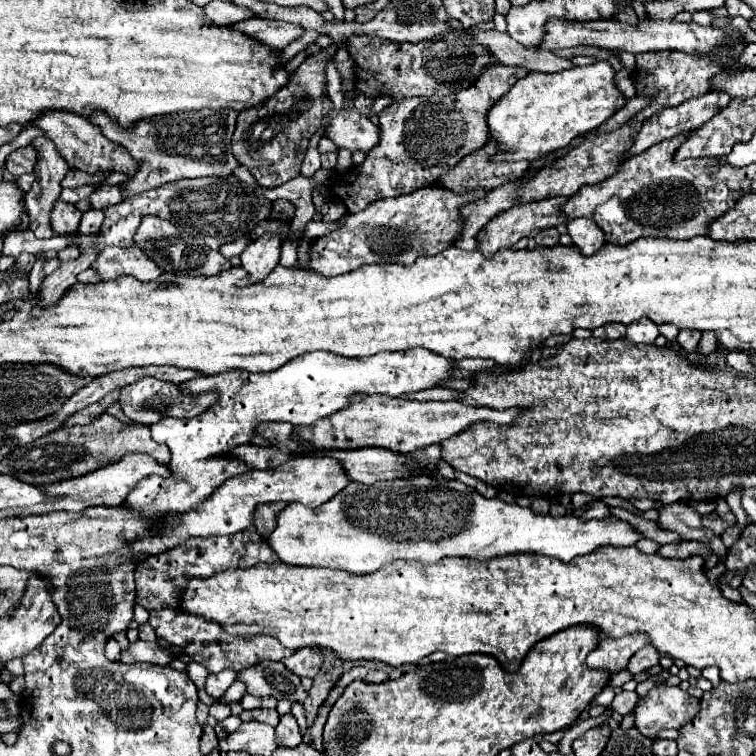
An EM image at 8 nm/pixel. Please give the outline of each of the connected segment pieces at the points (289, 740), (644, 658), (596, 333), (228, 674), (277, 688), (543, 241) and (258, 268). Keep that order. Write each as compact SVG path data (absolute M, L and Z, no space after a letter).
M291 713L281 715L281 723L277 725L275 733L277 733L279 747L297 747L297 743L301 743L301 731Z
M645 645L643 649L639 649L639 651L629 659L627 671L629 671L631 675L637 675L637 673L641 673L641 671L645 671L645 669L655 667L657 663L659 663L657 651L653 651L649 645Z
M607 323L605 327L597 327L593 329L593 337L601 337L601 339L621 339L625 337L627 327L623 323Z
M223 669L223 671L219 671L219 673L211 673L211 675L207 677L205 691L207 691L211 697L221 699L233 681L237 681L237 671L233 671L233 669Z
M261 661L257 667L249 667L239 673L239 679L247 685L247 693L255 697L289 699L291 703L303 703L307 691L301 687L297 675L293 675L281 661Z
M545 229L545 231L541 231L541 233L535 237L535 241L537 241L539 245L553 247L553 245L559 243L559 231L557 231L557 229Z
M267 233L257 237L243 253L241 253L241 261L243 261L243 269L249 273L247 279L243 279L241 283L237 283L239 287L243 287L245 283L257 283L261 279L265 279L277 265L279 265L279 255L281 255L281 243L283 237L279 233Z

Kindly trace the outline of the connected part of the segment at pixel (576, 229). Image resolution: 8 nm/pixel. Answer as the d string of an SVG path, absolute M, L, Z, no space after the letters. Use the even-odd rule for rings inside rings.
M589 219L569 221L567 233L571 235L573 245L579 247L579 251L583 255L597 253L605 243L605 239L601 239L601 231L597 231L597 227L593 227L593 223L589 223Z

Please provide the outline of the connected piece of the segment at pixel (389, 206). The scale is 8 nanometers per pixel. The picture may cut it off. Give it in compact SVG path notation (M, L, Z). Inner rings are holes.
M423 187L417 189L409 195L401 195L397 199L379 199L377 203L371 203L369 207L365 207L359 213L345 213L339 223L341 227L315 239L311 243L311 253L309 253L309 271L315 271L319 275L325 277L333 277L333 275L341 275L347 271L353 271L361 265L367 263L403 263L403 265L411 265L419 255L437 255L441 253L445 247L451 247L453 241L457 239L457 235L461 233L461 215L459 215L459 207L469 203L471 199L483 197L487 191L485 189L477 189L465 195L457 195L453 191L445 191L443 187Z

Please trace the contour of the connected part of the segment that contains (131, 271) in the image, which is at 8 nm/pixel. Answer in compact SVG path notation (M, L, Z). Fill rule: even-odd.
M105 247L93 261L91 269L95 269L103 281L131 275L137 281L147 283L161 275L161 269L147 259L139 247Z

